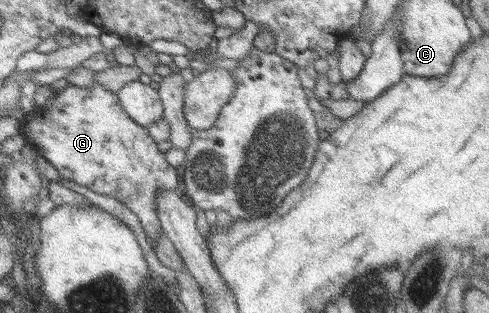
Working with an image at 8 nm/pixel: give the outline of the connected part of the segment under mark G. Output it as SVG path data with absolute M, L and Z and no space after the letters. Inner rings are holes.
M97 83L87 88L68 84L62 90L53 92L40 110L25 113L18 121L19 135L57 171L61 183L73 182L91 192L113 197L137 216L146 238L156 244L162 228L155 215L155 195L159 191L175 191L178 174L167 164L164 154L159 152L146 130L127 117L112 92Z

